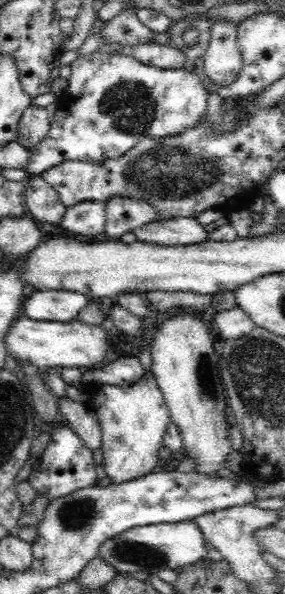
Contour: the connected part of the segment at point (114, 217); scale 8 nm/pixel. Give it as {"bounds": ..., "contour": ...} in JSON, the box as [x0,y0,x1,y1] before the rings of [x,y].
{"bounds":[105,195,160,240],"contour":[[[115,195],[105,203],[105,232],[108,239],[119,240],[128,230],[160,219],[159,212],[144,200]]]}

